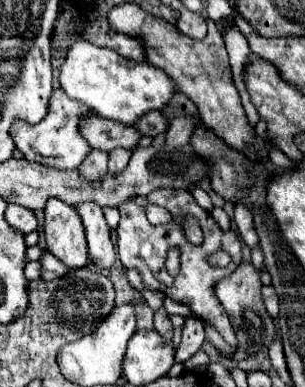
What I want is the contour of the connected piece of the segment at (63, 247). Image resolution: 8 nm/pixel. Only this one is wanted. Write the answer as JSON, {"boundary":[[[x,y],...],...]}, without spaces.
{"boundary":[[[59,199],[47,201],[45,207],[47,249],[71,269],[87,265],[87,243],[81,217],[73,205]]]}

